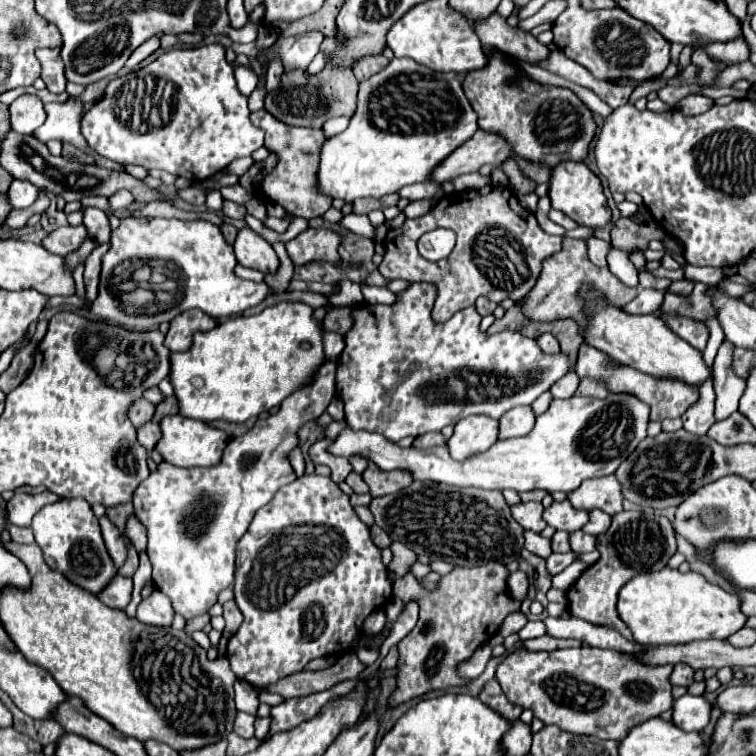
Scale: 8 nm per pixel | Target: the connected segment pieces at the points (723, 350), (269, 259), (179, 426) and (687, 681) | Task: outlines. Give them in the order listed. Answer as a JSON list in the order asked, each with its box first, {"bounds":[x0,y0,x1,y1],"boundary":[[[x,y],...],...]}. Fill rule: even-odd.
[{"bounds":[714,340,744,420],"boundary":[[[724,340],[714,360],[714,392],[716,392],[716,420],[724,420],[738,410],[738,400],[744,392],[744,380],[732,368],[734,344]]]},{"bounds":[234,228,280,274],"boundary":[[[250,228],[238,232],[238,238],[234,242],[234,254],[242,266],[264,274],[276,274],[280,268],[280,260],[274,248]]]},{"bounds":[156,414,228,466],"boundary":[[[180,414],[164,416],[160,422],[160,440],[156,442],[156,452],[166,460],[176,466],[212,466],[218,464],[222,458],[222,452],[228,444],[228,434],[224,430],[212,428],[206,422],[184,418]]]},{"bounds":[670,664,694,686],"boundary":[[[676,664],[674,672],[670,674],[670,682],[678,686],[690,686],[694,682],[694,668],[688,668],[688,664]]]}]

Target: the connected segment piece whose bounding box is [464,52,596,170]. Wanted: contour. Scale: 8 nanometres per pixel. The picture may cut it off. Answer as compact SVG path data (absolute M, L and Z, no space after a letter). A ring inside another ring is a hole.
M490 52L486 68L470 72L464 80L464 92L478 114L478 126L484 132L500 132L508 136L512 152L532 164L546 164L550 170L560 162L582 162L588 156L590 142L596 136L596 122L588 106L568 88L544 86L530 80L514 62Z

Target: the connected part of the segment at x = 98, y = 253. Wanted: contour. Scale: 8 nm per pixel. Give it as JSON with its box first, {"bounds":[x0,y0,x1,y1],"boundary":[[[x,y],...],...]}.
{"bounds":[84,244,110,302],"boundary":[[[100,244],[88,258],[84,268],[84,284],[86,284],[86,300],[92,302],[98,294],[98,276],[100,276],[100,258],[108,252],[110,244]]]}

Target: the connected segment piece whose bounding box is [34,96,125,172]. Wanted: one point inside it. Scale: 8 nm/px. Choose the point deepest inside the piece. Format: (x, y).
(63, 123)

